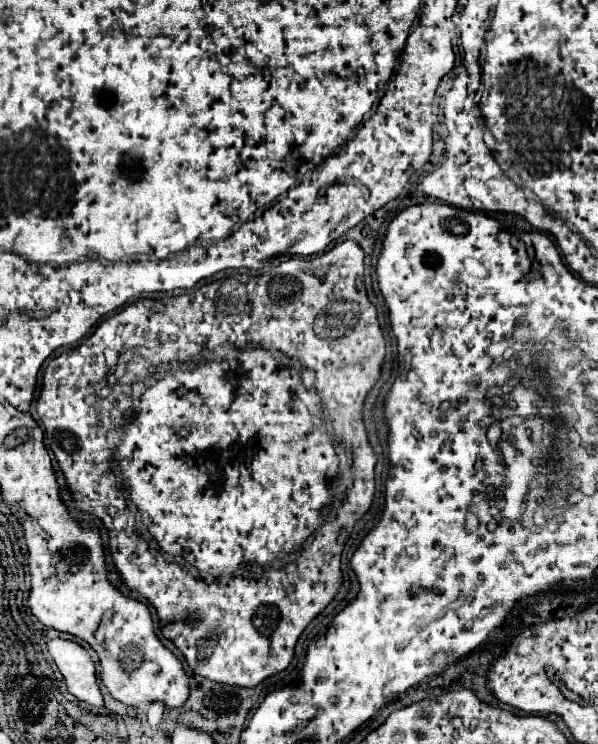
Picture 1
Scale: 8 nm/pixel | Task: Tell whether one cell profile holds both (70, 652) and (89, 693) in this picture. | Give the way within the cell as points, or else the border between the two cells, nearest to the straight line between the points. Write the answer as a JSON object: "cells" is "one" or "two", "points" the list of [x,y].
{"cells":"one","points":[[80,673]]}

